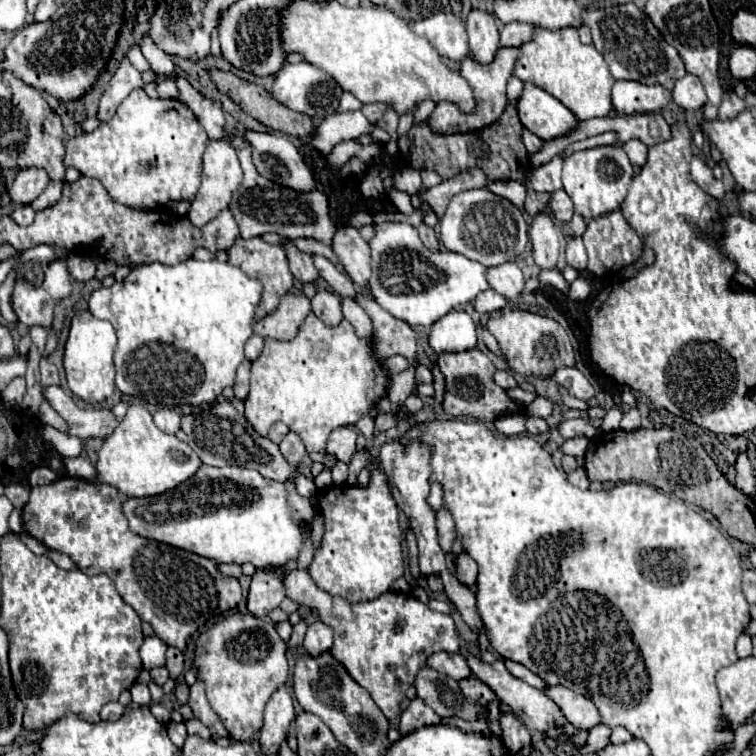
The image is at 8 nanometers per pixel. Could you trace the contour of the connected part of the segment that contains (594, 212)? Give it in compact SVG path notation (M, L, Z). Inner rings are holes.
M604 145L604 147L584 149L566 157L562 169L562 183L564 183L564 191L574 203L574 213L590 221L606 213L612 213L620 207L620 203L628 195L632 175L634 169L624 149L620 145Z

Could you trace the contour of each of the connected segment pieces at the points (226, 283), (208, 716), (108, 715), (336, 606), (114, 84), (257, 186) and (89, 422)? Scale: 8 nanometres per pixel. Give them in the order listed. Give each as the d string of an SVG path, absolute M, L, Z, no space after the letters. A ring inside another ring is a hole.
M188 259L174 267L162 263L138 265L122 283L96 289L89 311L98 319L110 321L116 329L116 387L124 395L140 397L152 405L202 405L208 403L208 395L216 397L224 387L234 385L236 369L244 359L244 343L252 335L260 295L262 283L238 267L222 261Z
M196 681L192 687L190 687L190 699L188 699L188 705L192 707L194 711L194 717L200 719L204 725L208 725L208 729L214 733L214 735L220 735L220 737L230 737L228 729L224 727L224 723L220 721L218 713L212 709L212 705L208 703L206 699L206 687L202 681Z
M116 701L116 703L108 703L106 707L102 707L100 717L102 717L104 721L118 721L118 719L124 715L124 711L126 711L126 707Z
M264 567L266 571L276 571L282 577L286 597L300 607L308 607L318 615L322 623L332 627L334 645L330 649L332 657L340 661L350 677L364 687L380 711L394 719L400 715L400 703L406 697L408 687L414 681L414 675L422 665L426 665L428 657L440 651L458 653L458 635L454 629L454 619L450 615L442 615L432 611L428 605L420 603L414 595L404 595L396 591L388 591L378 599L350 605L344 599L332 597L326 591L318 589L306 571L294 569L284 571L280 567ZM396 621L404 621L404 629L400 633L392 631Z
M124 57L100 99L100 109L98 109L100 121L108 121L114 115L116 107L122 103L122 99L128 97L128 93L138 87L144 89L146 83L144 83L140 71L128 61L128 57Z
M230 133L226 139L236 149L238 159L240 159L242 169L244 169L244 179L242 179L240 187L234 191L232 201L230 201L230 211L236 217L236 223L240 227L240 237L252 239L252 237L260 237L264 233L278 233L278 235L288 237L288 239L312 237L312 239L318 239L324 245L332 247L338 225L330 219L328 201L326 201L324 193L314 191L314 193L298 195L296 191L290 191L286 187L272 183L270 179L262 177L256 171L256 167L252 163L252 149L254 147L250 145L250 141L244 135Z
M48 387L44 395L50 401L50 405L66 419L70 427L68 431L70 435L76 435L82 439L88 439L88 437L108 439L120 425L120 419L112 413L112 409L104 405L98 405L98 409L82 407L60 387Z

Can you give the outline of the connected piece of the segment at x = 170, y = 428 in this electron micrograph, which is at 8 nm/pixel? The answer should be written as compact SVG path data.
M162 407L162 409L154 411L152 417L154 417L156 427L162 429L164 433L176 433L180 429L180 415L174 409Z

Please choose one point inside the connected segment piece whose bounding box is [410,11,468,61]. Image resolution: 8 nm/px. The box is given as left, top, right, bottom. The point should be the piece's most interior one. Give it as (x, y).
(447, 33)

